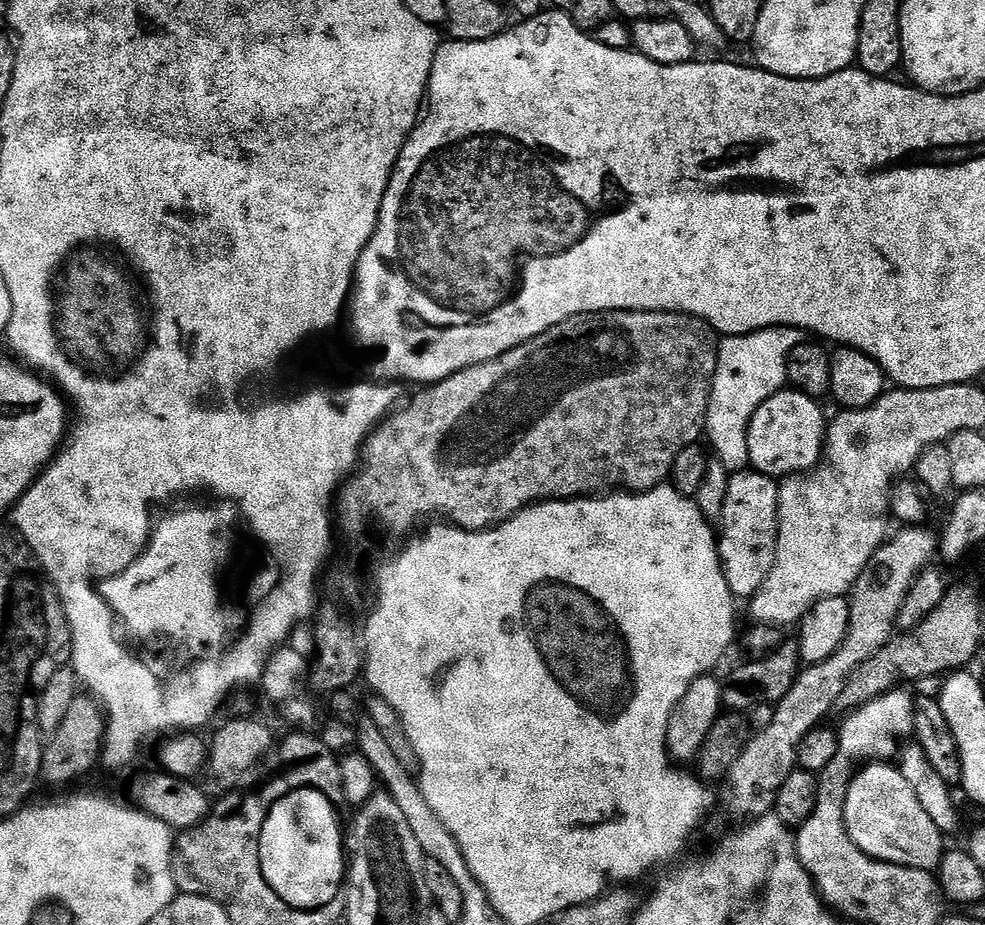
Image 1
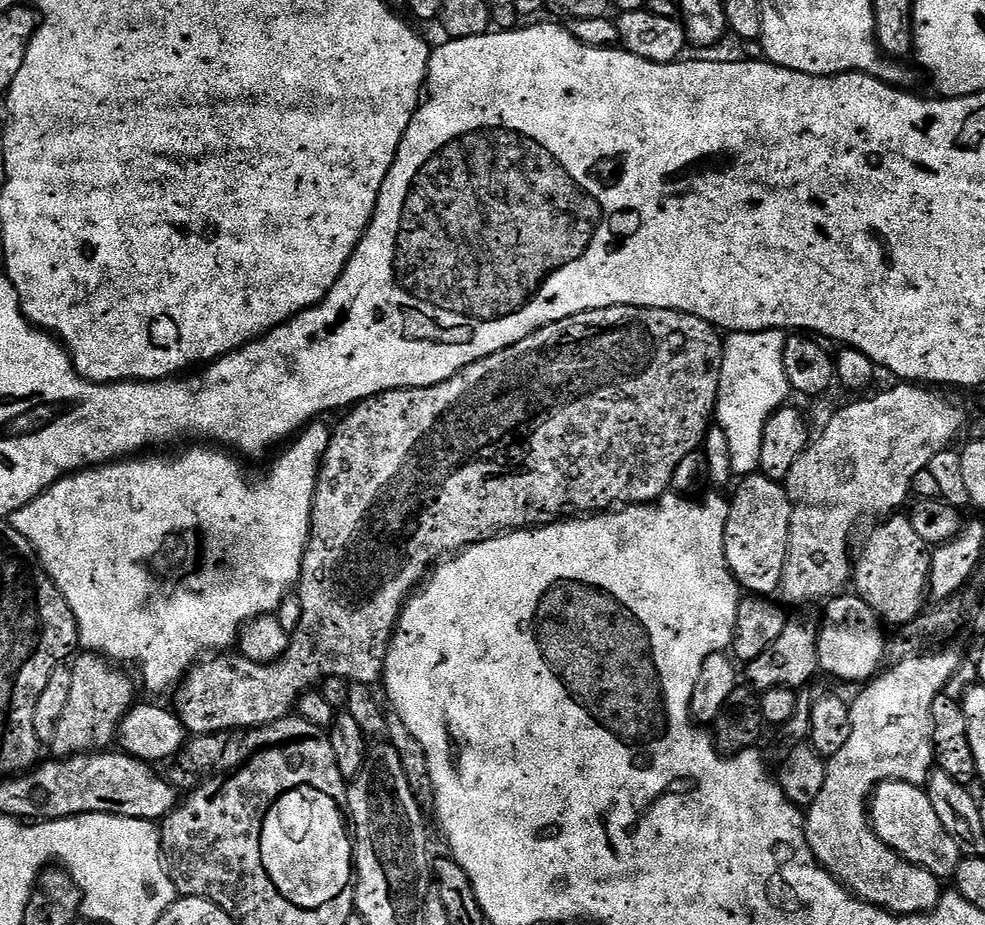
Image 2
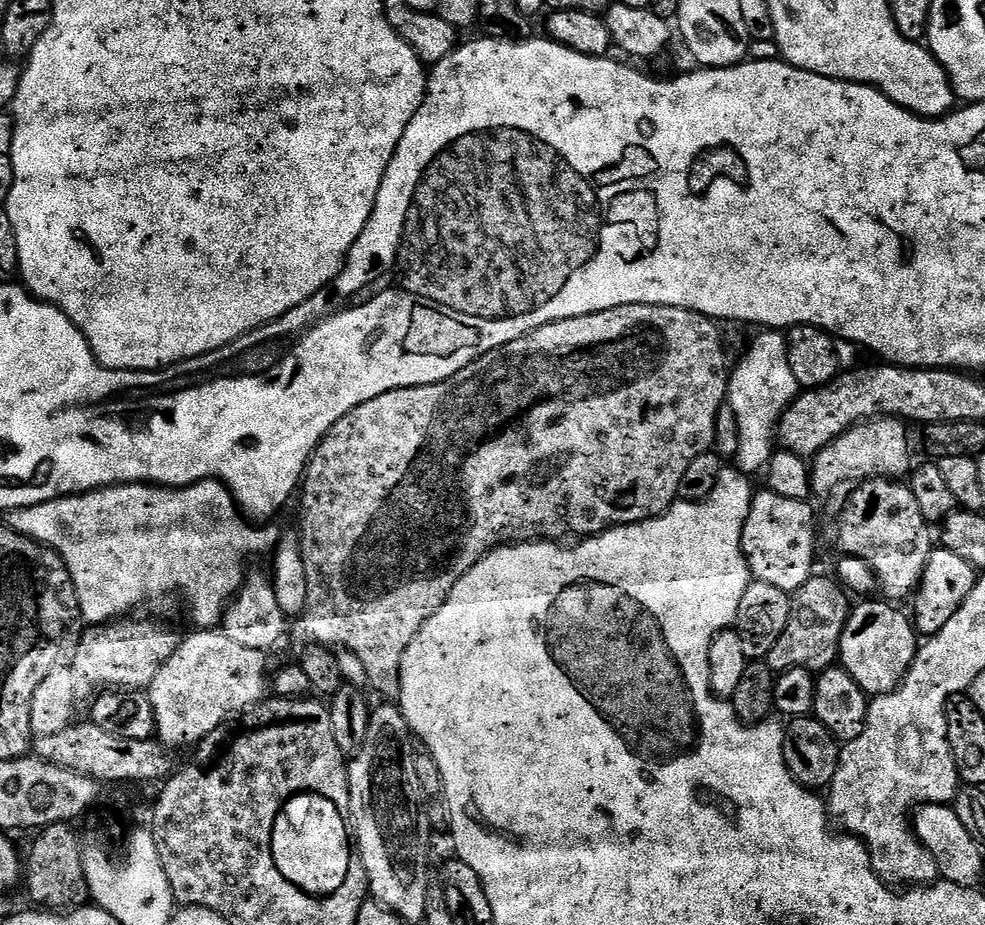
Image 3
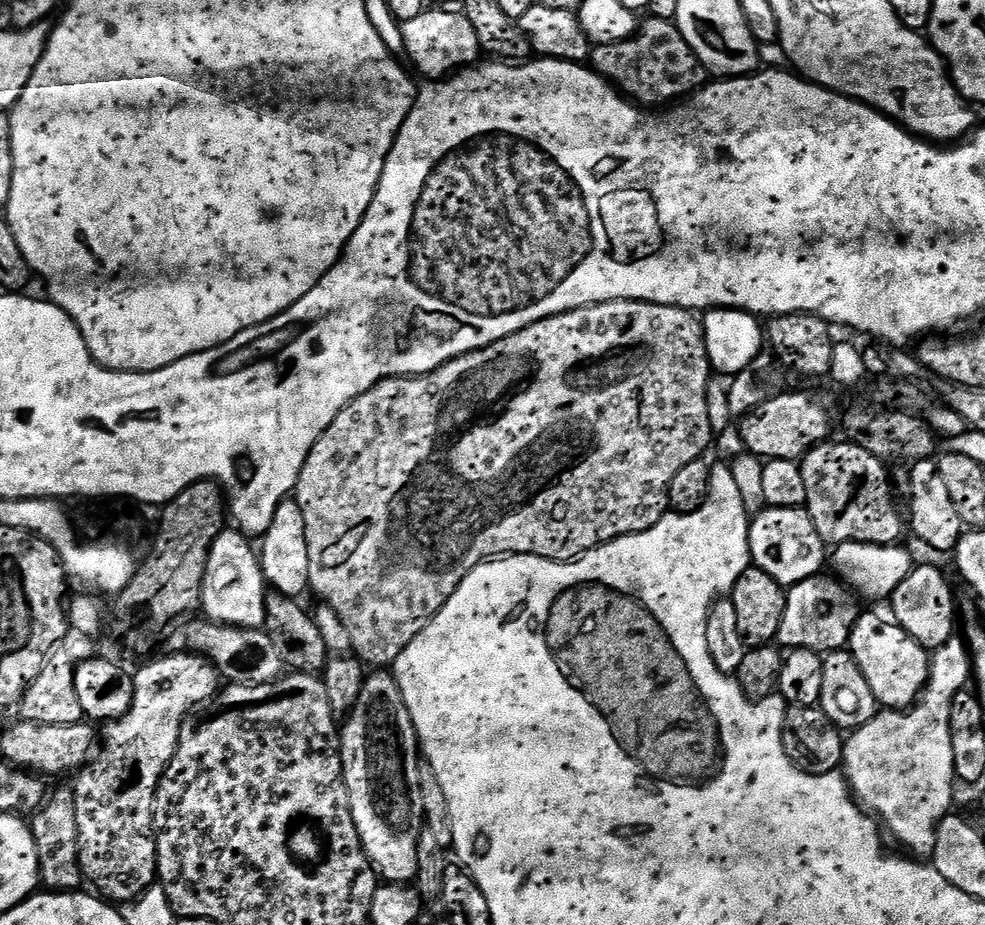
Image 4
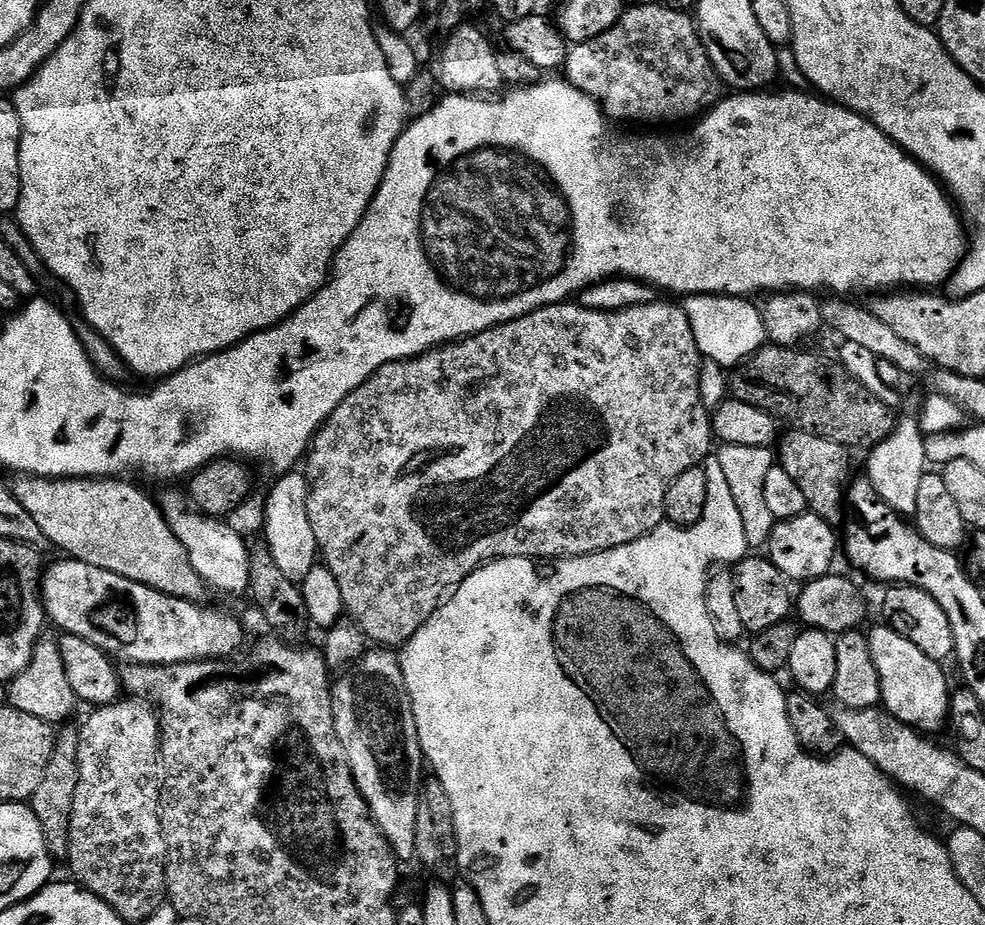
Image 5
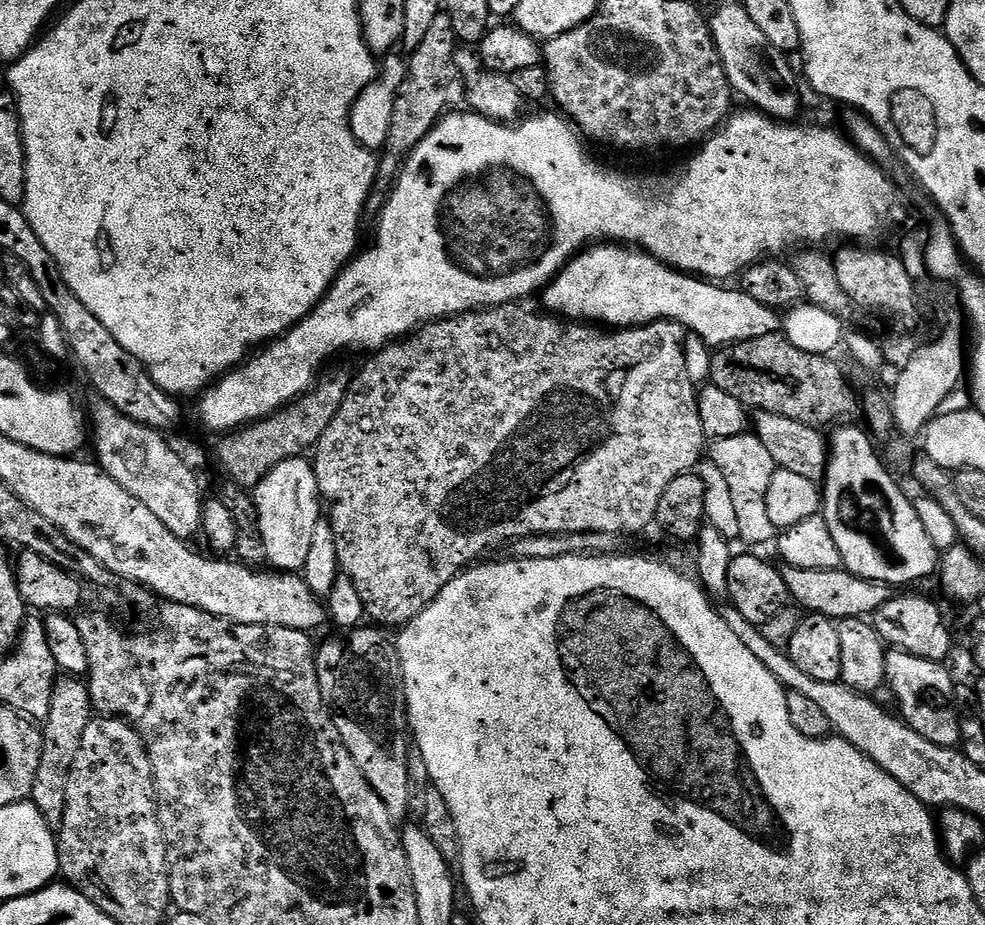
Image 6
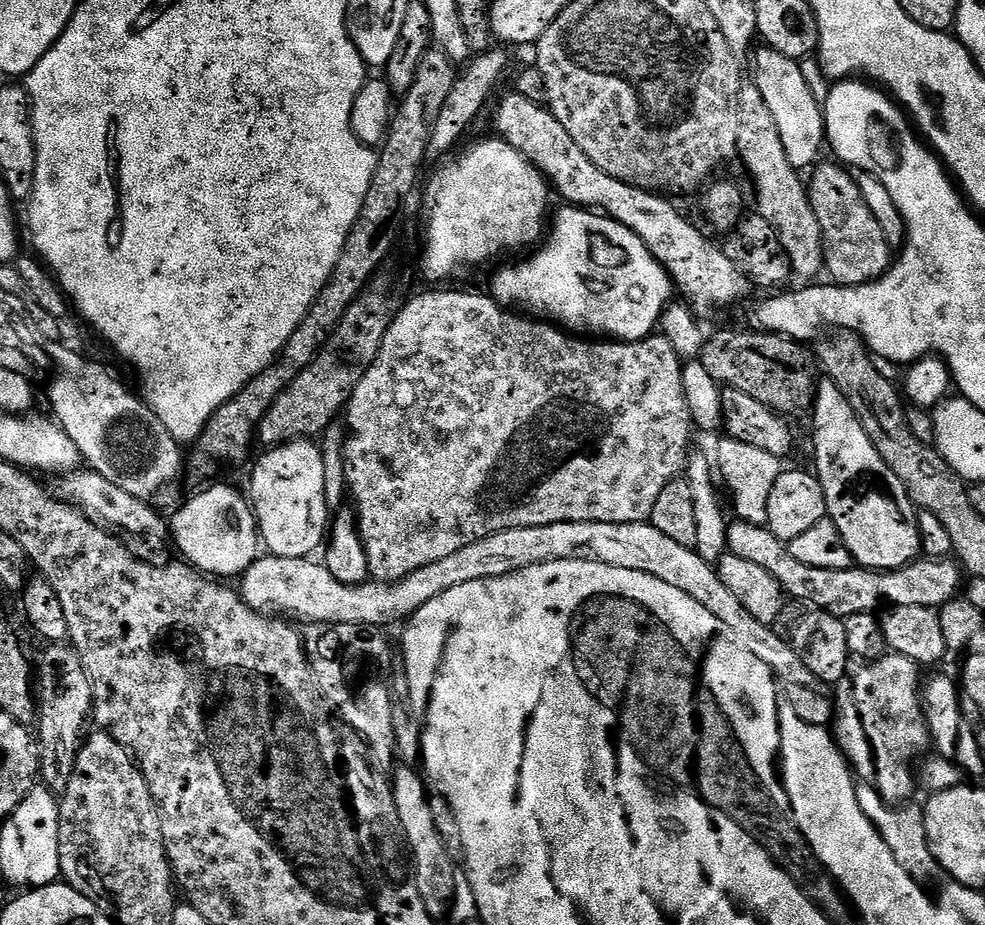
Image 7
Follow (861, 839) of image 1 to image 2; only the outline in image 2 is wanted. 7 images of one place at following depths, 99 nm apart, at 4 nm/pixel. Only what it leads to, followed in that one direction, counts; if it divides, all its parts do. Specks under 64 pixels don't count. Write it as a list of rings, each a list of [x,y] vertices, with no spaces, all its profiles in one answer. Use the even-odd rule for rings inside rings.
[[[887,780],[885,784],[878,785],[870,797],[870,819],[872,831],[878,838],[882,838],[882,842],[889,844],[899,856],[906,858],[912,864],[922,865],[926,870],[930,870],[930,874],[935,876],[941,878],[955,877],[962,859],[960,844],[946,830],[946,826],[942,826],[938,814],[934,814],[934,806],[923,787],[897,780]]]

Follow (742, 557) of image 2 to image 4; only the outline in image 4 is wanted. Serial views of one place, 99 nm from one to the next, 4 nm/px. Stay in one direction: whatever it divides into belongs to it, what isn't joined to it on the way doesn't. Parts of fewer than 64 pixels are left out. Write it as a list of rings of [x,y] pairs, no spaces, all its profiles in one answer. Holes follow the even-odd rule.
[[[764,508],[751,517],[748,541],[752,564],[785,586],[821,575],[820,567],[826,564],[825,542],[818,530],[814,530],[814,522],[804,508]]]

